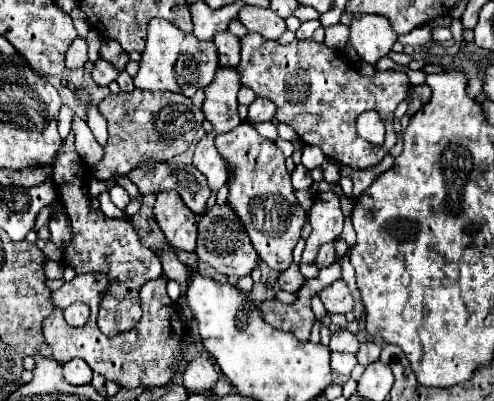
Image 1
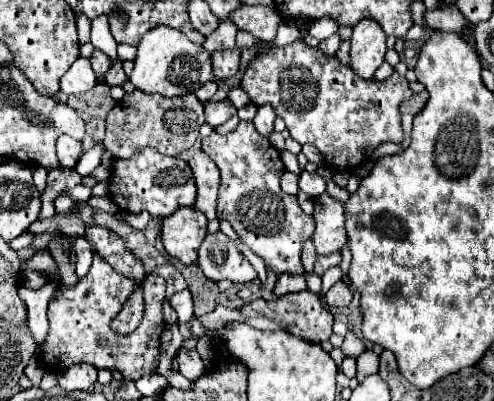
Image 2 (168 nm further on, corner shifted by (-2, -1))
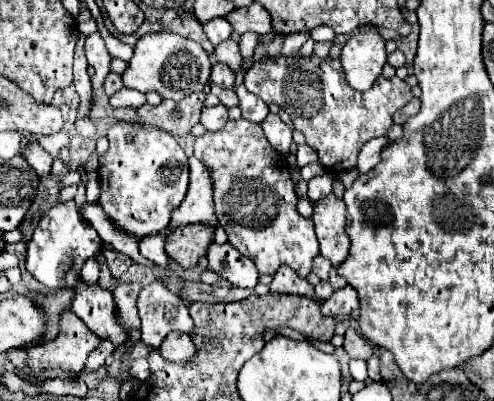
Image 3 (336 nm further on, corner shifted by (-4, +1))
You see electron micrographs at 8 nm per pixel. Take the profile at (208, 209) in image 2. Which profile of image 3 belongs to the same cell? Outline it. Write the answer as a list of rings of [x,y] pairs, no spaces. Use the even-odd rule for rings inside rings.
[[[195,156],[189,158],[189,168],[191,168],[189,192],[181,202],[181,208],[173,212],[173,220],[169,228],[195,224],[195,222],[215,226],[217,216],[213,206],[213,172],[209,172],[209,168]]]

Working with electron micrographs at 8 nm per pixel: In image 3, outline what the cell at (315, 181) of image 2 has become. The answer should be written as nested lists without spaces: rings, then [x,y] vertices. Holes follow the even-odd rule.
[[[323,170],[323,172],[317,174],[315,178],[311,178],[311,180],[309,180],[309,190],[307,190],[309,200],[311,200],[311,202],[317,202],[317,200],[321,200],[323,196],[331,194],[333,180],[335,180],[335,176],[333,176],[331,172],[327,172],[327,170]]]

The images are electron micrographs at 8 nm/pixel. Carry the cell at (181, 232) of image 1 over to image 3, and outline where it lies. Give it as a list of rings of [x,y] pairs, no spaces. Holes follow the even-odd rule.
[[[189,224],[183,228],[171,228],[165,238],[167,254],[177,260],[183,268],[191,268],[205,256],[207,244],[213,242],[213,226],[209,224]]]

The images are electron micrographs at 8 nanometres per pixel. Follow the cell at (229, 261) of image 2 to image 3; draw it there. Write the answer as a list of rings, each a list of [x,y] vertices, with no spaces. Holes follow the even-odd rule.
[[[211,242],[207,248],[207,264],[209,270],[217,272],[221,278],[229,280],[233,286],[239,288],[253,288],[259,280],[259,272],[253,260],[243,256],[229,242],[225,244]]]

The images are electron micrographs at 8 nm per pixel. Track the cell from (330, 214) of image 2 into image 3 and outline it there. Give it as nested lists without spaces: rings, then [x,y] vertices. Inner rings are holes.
[[[329,194],[313,204],[315,234],[321,254],[337,268],[349,256],[349,236],[345,232],[345,202],[335,194]]]

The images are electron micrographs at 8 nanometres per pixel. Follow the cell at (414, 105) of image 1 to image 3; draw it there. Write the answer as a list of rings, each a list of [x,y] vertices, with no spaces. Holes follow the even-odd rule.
[[[413,98],[405,108],[401,108],[401,112],[397,112],[395,124],[405,124],[405,120],[407,120],[409,116],[415,116],[419,110],[421,110],[421,100],[419,100],[419,98]]]

